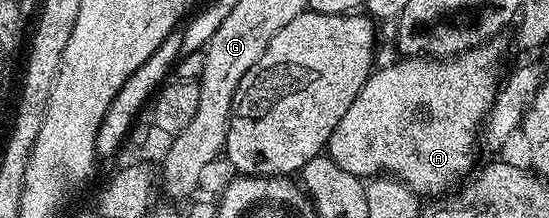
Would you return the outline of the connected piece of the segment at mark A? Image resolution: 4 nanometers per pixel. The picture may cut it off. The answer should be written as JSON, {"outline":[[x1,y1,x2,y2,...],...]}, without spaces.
{"outline":[[487,41,449,57,402,57,399,60,399,63,371,70,356,101,348,105,348,113,344,113,336,129,332,129,328,154,340,169,353,175,377,177,385,173,399,179,419,196,438,197,449,192,453,183,461,184,475,170,474,130,478,122,480,127,498,97,502,47,498,41]]}

